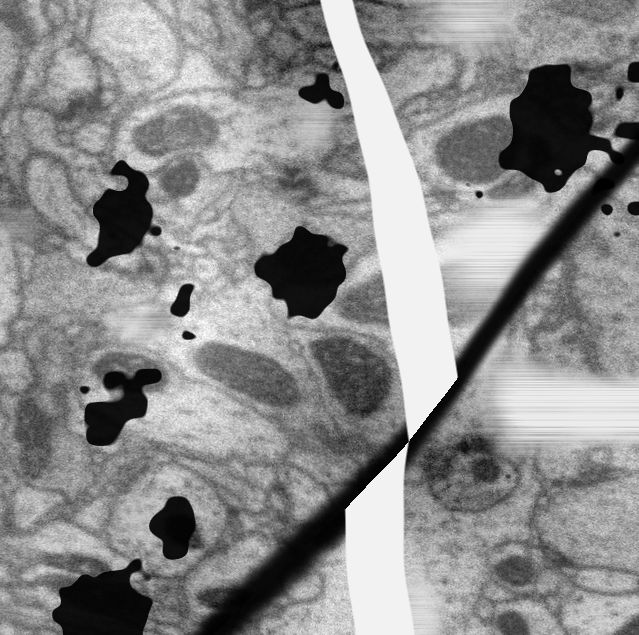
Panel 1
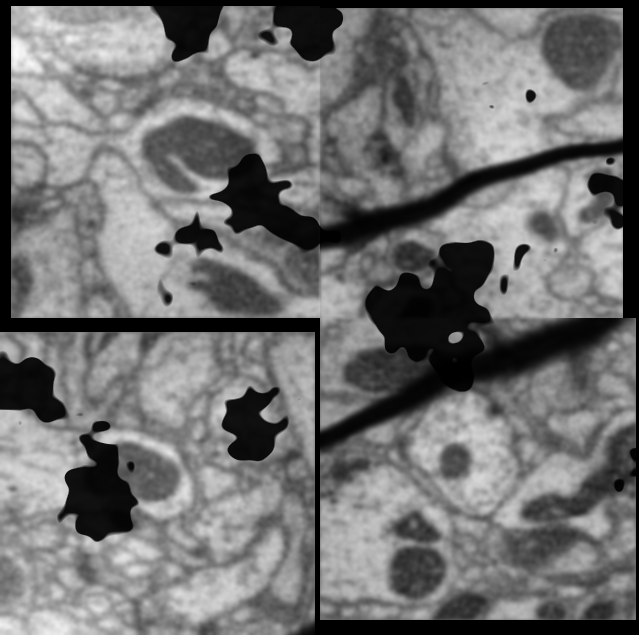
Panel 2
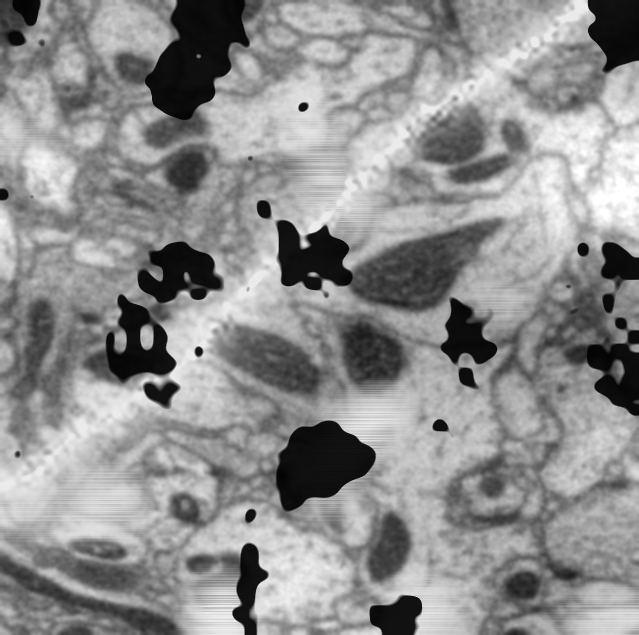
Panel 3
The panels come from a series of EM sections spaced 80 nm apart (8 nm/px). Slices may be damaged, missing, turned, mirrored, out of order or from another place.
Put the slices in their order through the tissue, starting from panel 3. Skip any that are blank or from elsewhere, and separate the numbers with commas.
3, 1, 2

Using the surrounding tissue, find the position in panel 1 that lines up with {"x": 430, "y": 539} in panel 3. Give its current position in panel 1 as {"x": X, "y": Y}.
{"x": 421, "y": 511}

